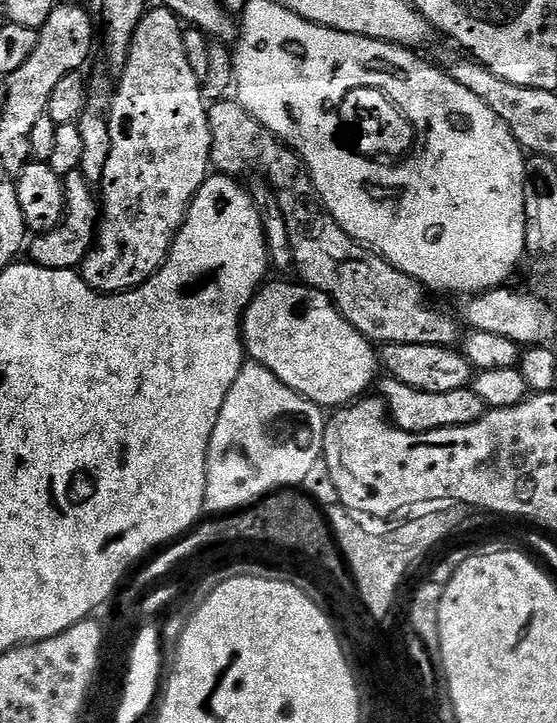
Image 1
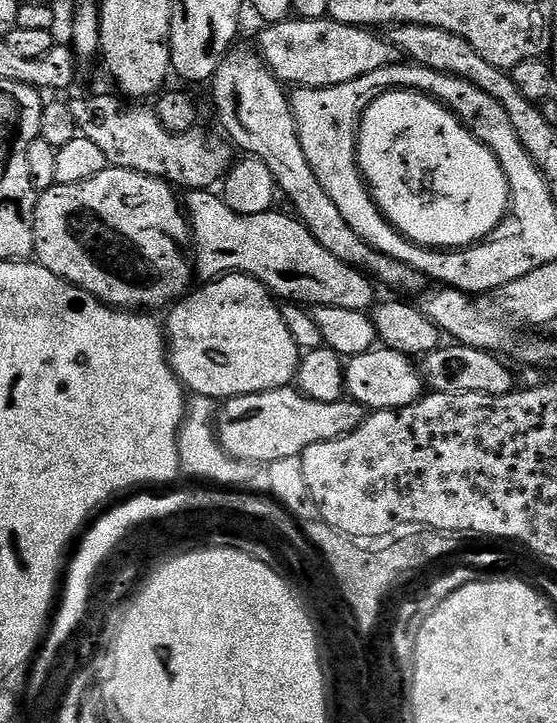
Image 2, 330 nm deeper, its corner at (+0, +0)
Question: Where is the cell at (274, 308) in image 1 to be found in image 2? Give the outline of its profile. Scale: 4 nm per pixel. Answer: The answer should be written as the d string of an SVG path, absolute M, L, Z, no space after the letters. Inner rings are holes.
M242 272L225 274L200 287L204 288L197 287L191 294L185 295L167 313L166 343L170 349L172 369L185 389L197 396L208 396L223 402L233 396L289 387L295 381L302 350L294 338L290 338L290 330L286 330L284 313L277 297L269 292L265 284Z

